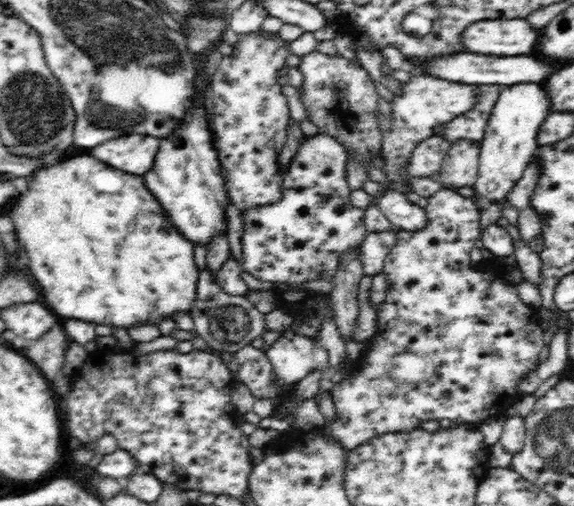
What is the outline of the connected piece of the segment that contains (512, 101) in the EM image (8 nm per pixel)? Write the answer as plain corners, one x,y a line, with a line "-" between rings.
530,82
506,85
492,108
484,138
479,143
478,176
473,184
475,192
492,203
508,196
512,186
522,178
526,167
538,152
538,131
551,112
551,100
543,84

